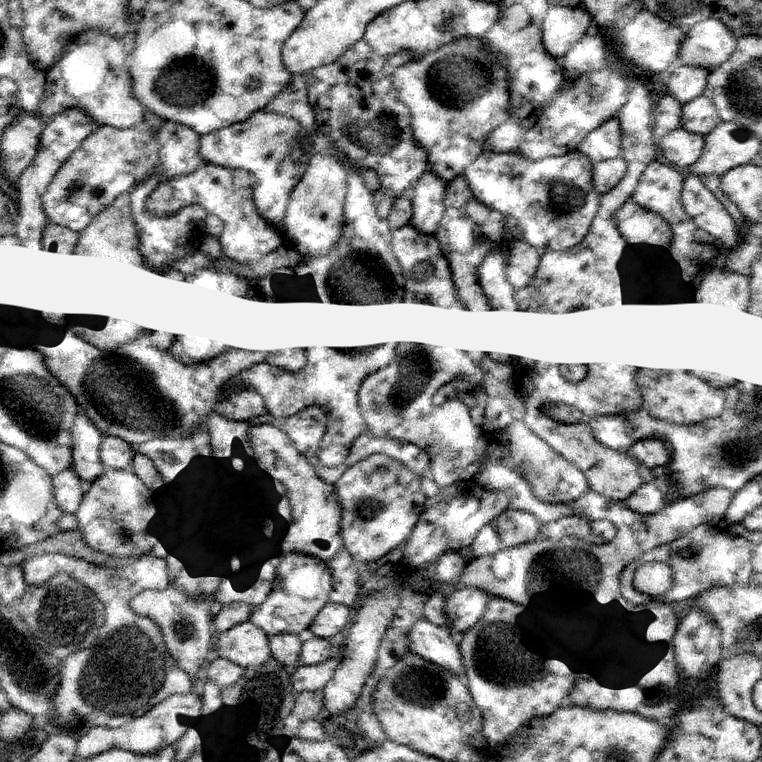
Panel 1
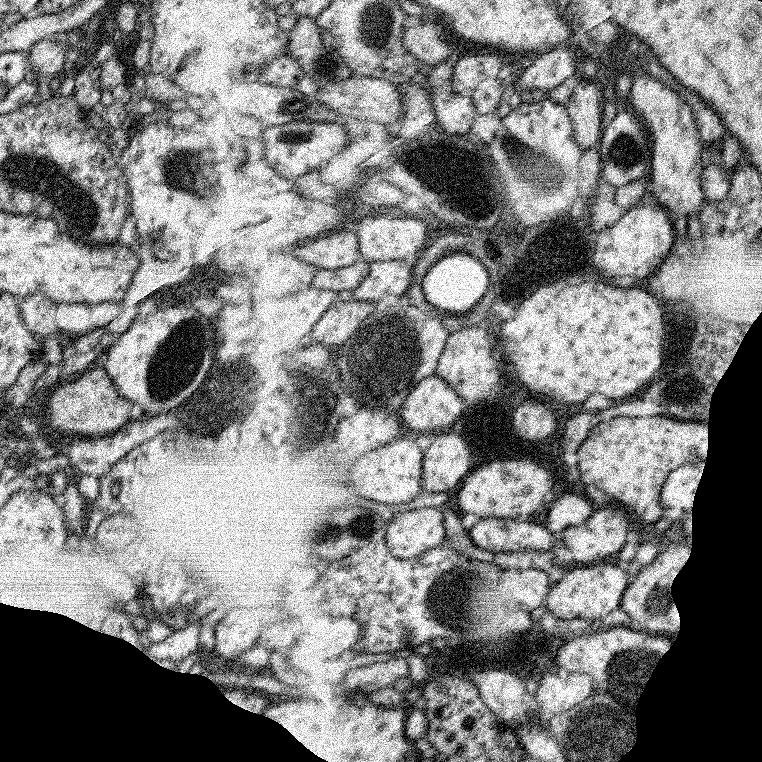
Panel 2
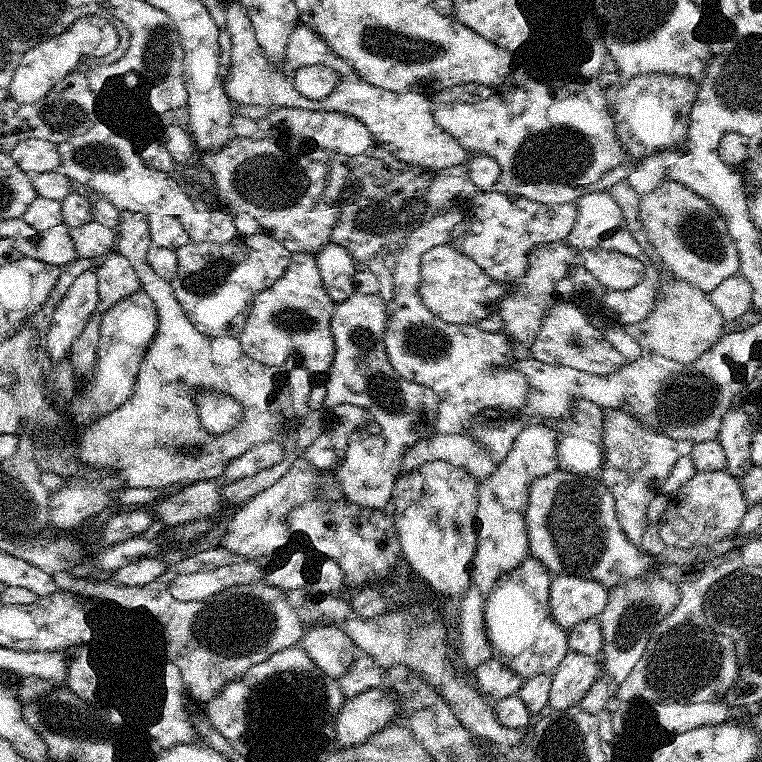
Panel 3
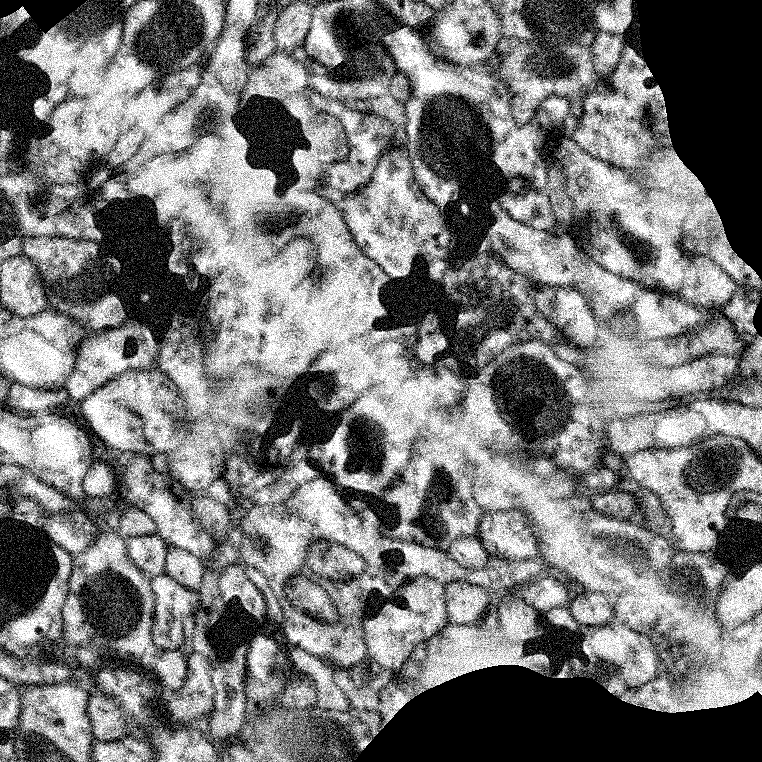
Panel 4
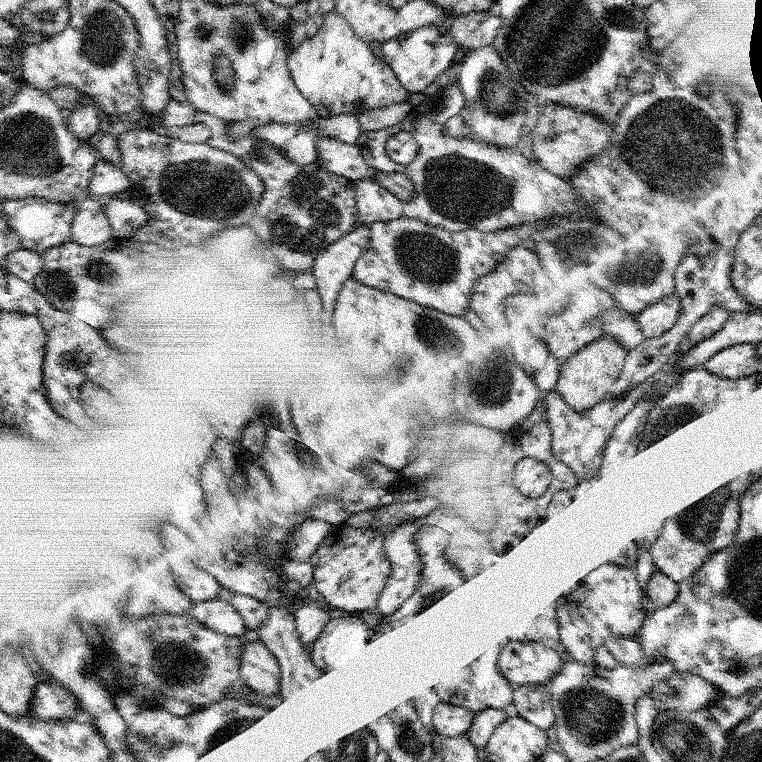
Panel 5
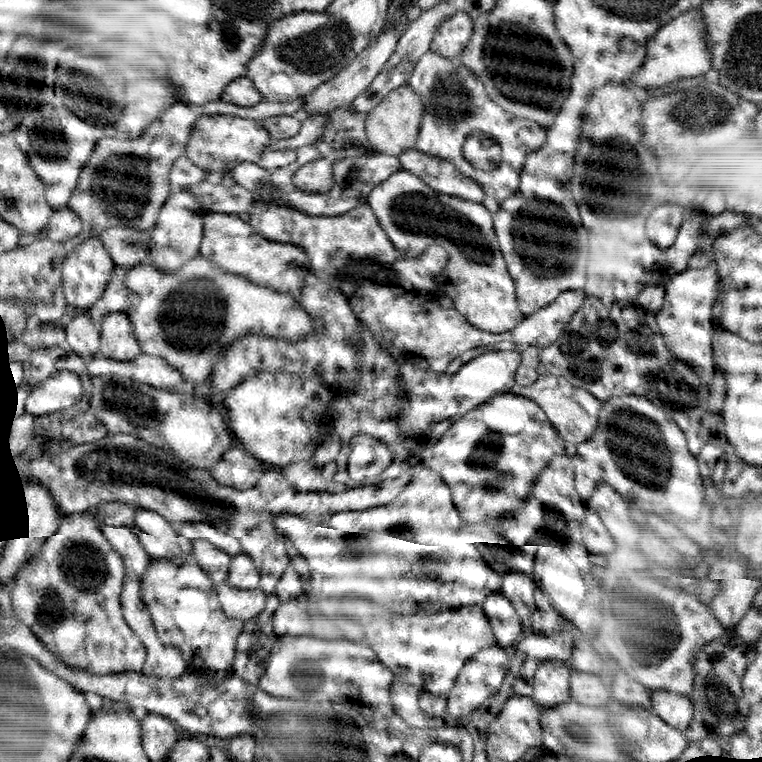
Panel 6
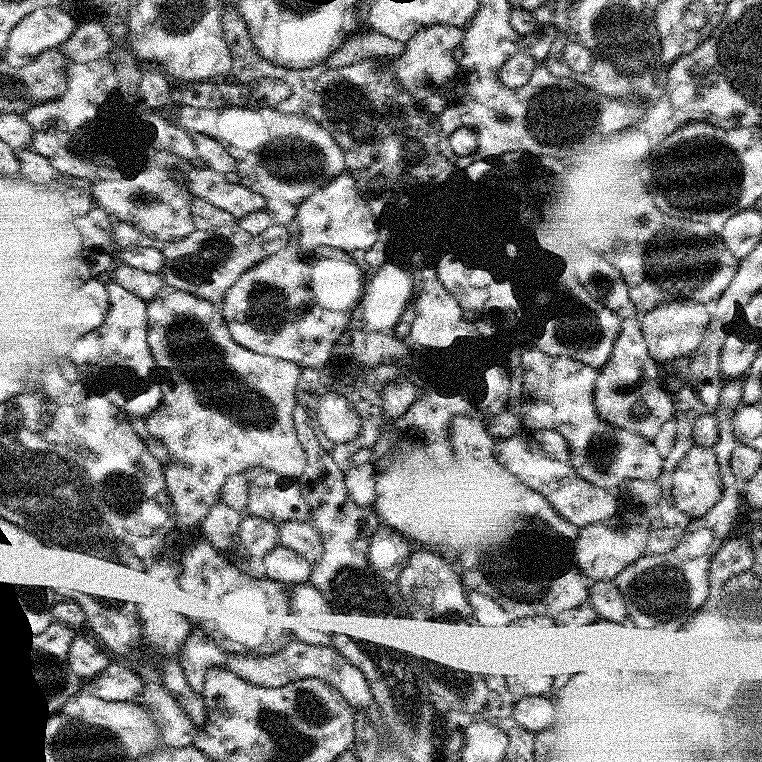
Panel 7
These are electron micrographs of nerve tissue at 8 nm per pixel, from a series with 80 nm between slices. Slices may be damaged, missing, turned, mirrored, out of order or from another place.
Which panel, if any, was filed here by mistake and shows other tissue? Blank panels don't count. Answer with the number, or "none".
2

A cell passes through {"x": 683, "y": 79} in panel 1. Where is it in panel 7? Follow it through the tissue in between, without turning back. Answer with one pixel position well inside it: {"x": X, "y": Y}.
{"x": 37, "y": 169}

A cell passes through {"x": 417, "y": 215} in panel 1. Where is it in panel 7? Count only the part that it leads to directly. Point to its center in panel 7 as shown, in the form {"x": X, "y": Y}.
{"x": 334, "y": 216}

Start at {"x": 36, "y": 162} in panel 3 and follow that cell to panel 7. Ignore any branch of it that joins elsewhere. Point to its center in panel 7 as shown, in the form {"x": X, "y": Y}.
{"x": 13, "y": 129}

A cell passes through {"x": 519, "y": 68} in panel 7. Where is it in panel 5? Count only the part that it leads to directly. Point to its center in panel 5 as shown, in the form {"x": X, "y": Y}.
{"x": 403, "y": 148}

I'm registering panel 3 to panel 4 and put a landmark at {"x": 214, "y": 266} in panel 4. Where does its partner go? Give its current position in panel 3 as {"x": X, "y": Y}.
{"x": 530, "y": 393}

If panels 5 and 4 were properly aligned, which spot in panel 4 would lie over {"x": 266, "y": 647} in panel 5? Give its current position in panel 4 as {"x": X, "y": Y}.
{"x": 104, "y": 524}

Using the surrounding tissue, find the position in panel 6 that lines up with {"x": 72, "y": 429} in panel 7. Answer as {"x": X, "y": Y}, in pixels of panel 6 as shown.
{"x": 374, "y": 712}

